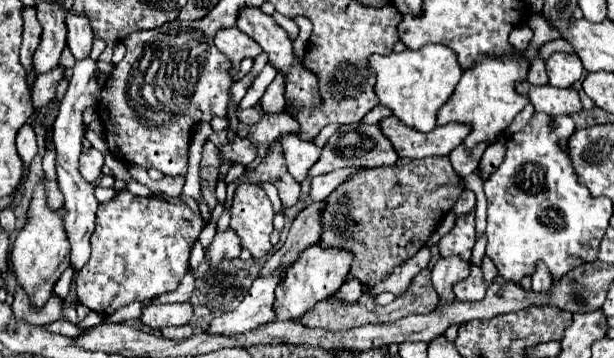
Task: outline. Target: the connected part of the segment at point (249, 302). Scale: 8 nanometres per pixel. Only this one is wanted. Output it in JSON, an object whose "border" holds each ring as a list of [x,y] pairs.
{"border":[[[280,266],[274,274],[258,276],[246,298],[240,302],[240,306],[232,312],[226,312],[212,320],[208,334],[236,334],[244,330],[258,328],[260,324],[268,324],[276,320],[274,312],[274,290],[278,282],[286,276],[286,268]]]}

